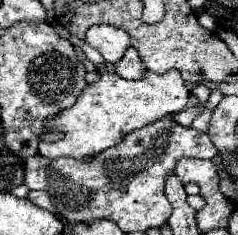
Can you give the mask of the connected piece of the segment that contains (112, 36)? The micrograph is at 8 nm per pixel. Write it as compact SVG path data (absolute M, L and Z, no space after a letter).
M95 24L93 28L89 28L85 32L85 42L93 46L111 64L115 64L123 56L123 52L131 46L127 32L103 24Z

